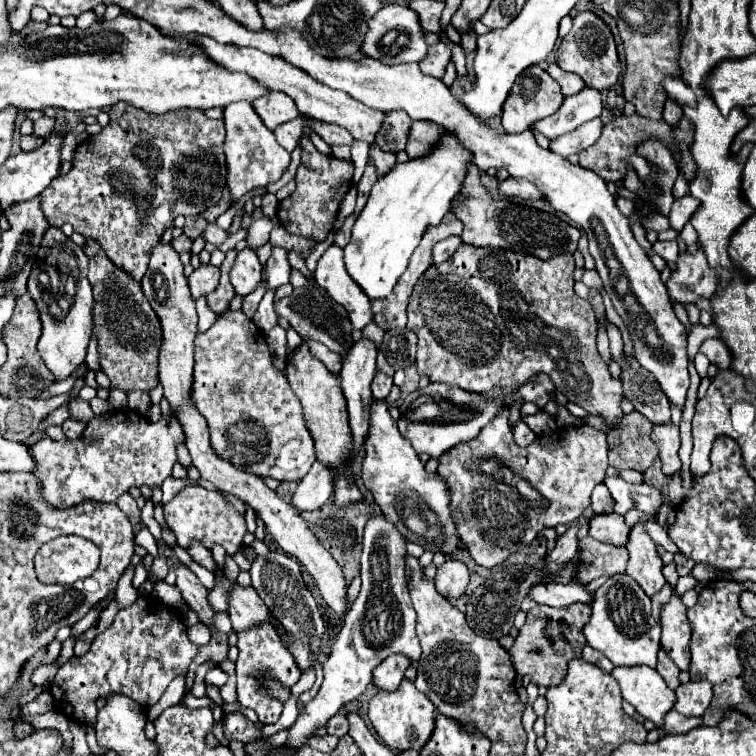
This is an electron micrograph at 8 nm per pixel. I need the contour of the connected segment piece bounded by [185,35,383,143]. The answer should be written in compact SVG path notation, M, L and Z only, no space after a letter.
M185 35L191 43L195 43L197 47L203 47L203 51L207 53L207 57L215 63L219 63L221 67L227 67L231 71L237 73L245 73L251 79L255 79L261 87L267 89L277 89L283 91L287 95L291 95L291 99L295 99L299 113L305 113L313 119L319 119L323 123L337 123L341 127L345 127L355 139L359 141L371 141L375 139L375 133L379 131L381 123L383 123L383 111L375 111L369 109L367 105L355 101L351 95L331 89L319 81L315 81L311 75L307 75L303 69L287 63L285 59L279 59L279 55L267 55L259 49L253 47L235 47L235 45L221 45L215 43L213 39L207 39L205 35Z

